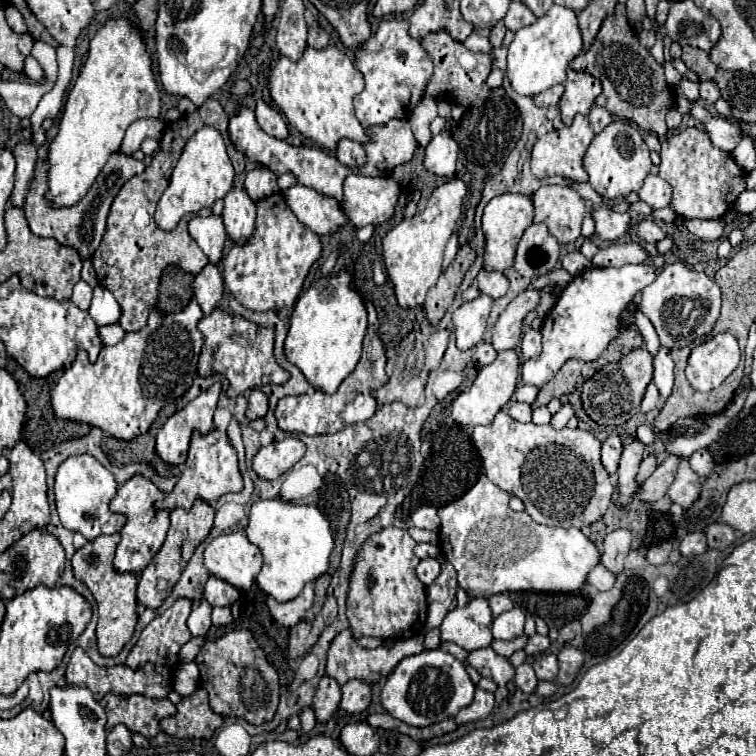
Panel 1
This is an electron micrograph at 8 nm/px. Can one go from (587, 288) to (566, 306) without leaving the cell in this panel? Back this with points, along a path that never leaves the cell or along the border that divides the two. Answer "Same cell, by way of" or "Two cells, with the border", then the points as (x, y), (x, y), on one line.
Same cell, by way of (579, 299)

